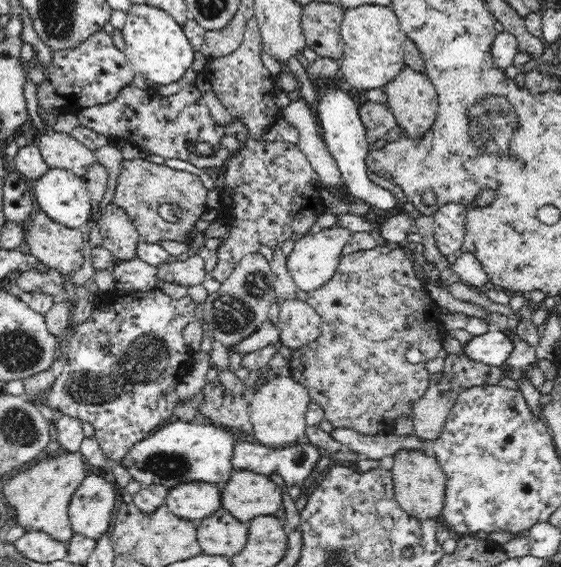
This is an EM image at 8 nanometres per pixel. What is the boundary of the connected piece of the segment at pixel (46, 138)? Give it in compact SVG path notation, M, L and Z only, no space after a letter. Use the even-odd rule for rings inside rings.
M40 133L33 143L39 149L48 168L63 168L83 177L95 162L94 152L88 150L70 133Z

